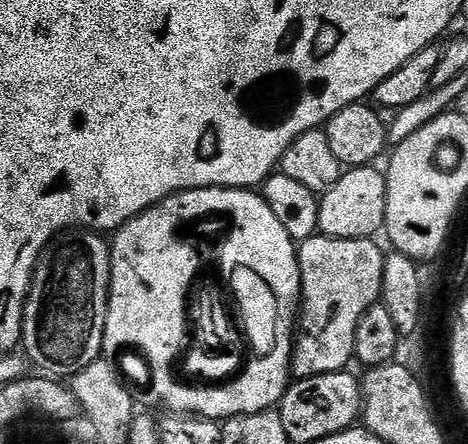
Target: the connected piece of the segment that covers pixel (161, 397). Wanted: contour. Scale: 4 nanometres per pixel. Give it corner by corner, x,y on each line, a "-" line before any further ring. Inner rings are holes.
212,186
211,188
199,188
198,190
184,190
171,197
163,199
158,206
152,206
149,210
144,210
139,216
135,216
131,221
125,223
120,230
116,231
111,238
111,249
109,251
109,311
107,312
107,324
105,325
105,344
111,351
121,350
124,346
130,346
133,350
138,350
145,357
145,362
141,358
125,358
119,362
120,369
133,378
149,378
149,387
145,390
145,402
153,406
158,402
161,406
166,406
166,411
177,416
196,416
199,418
211,418
214,420
228,420
240,414
258,414
264,410
272,410
280,403
286,390
291,385
291,367
293,364
293,348
295,345
295,327
299,322
299,307
301,304
301,266
297,262
298,243
294,242
291,236
287,236
287,228
279,224
275,212
266,204
264,197
260,193
248,190
232,190
226,186
-
213,373
213,378
208,378
208,374

